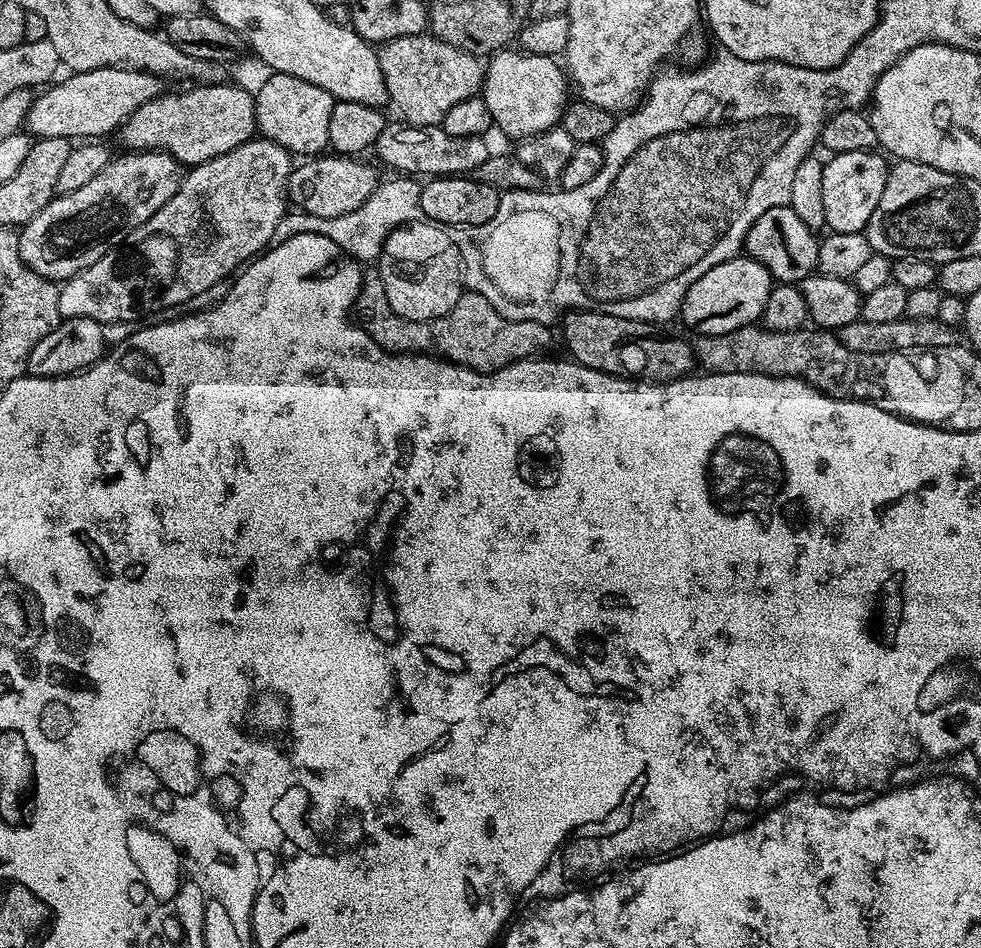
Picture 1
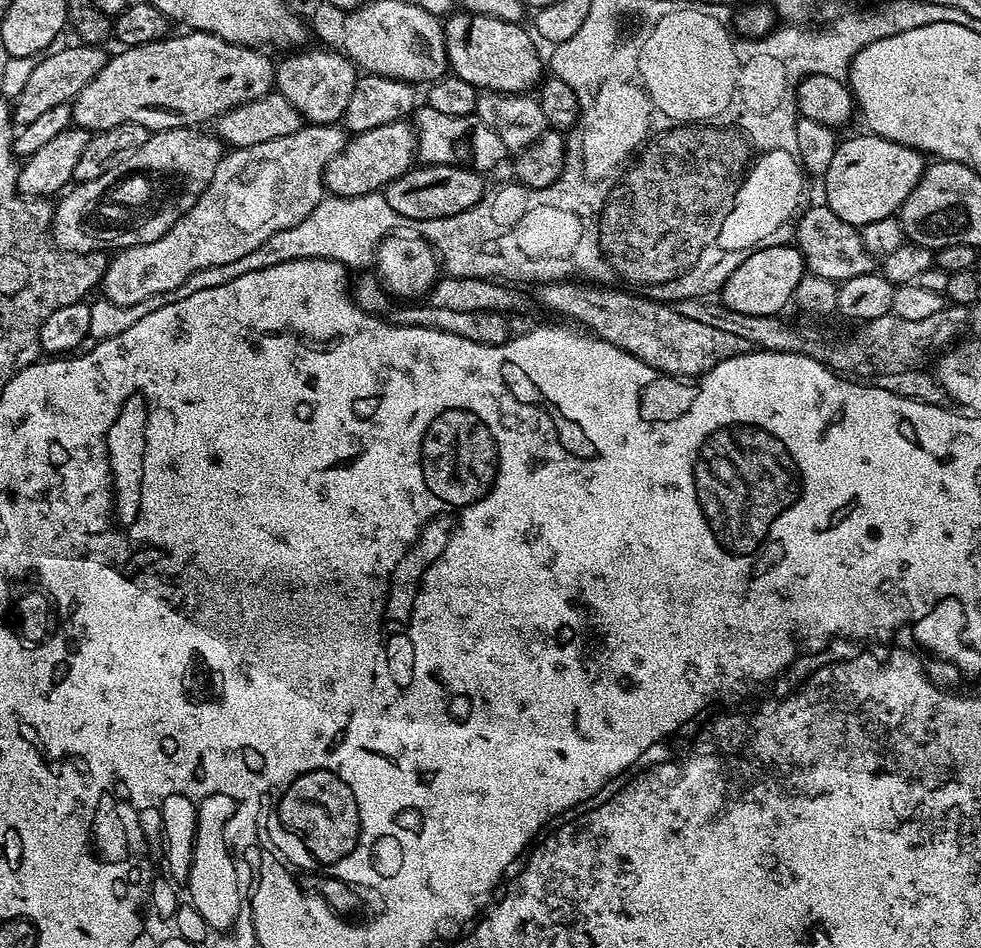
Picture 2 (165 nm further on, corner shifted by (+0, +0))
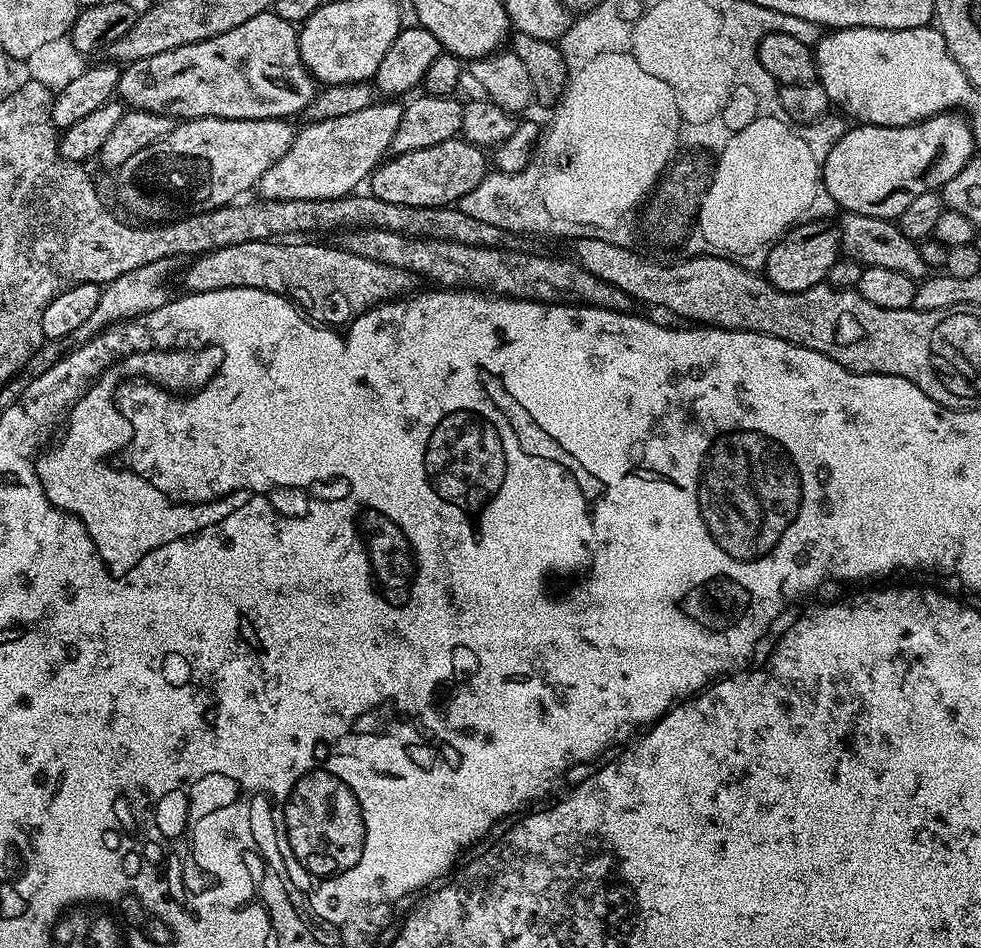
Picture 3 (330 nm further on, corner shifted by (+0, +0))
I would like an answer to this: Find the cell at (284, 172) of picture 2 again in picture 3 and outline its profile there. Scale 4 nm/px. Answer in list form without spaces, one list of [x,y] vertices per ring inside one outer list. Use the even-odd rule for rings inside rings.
[[[377,102],[371,104],[366,110],[358,110],[355,114],[346,114],[342,118],[330,118],[322,122],[311,122],[304,126],[308,127],[304,129],[301,127],[296,140],[290,146],[290,150],[286,150],[286,154],[282,154],[282,158],[278,158],[278,162],[274,162],[274,166],[270,166],[270,170],[266,170],[266,174],[262,174],[258,185],[258,192],[261,192],[260,196],[267,201],[324,200],[353,195],[359,189],[356,187],[363,180],[365,183],[376,171],[381,161],[389,155],[392,139],[398,130],[398,124],[402,122],[403,107],[396,102],[388,103],[392,104]]]

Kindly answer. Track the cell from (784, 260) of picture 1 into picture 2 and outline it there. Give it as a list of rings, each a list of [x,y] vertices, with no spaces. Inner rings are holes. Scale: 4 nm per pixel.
[[[819,203],[813,208],[805,207],[795,221],[794,246],[802,254],[805,269],[818,274],[818,278],[830,278],[837,282],[873,271],[874,257],[866,250],[866,246],[862,246],[860,228],[850,222],[842,222],[842,218],[838,218],[838,214],[834,214],[827,203]]]

